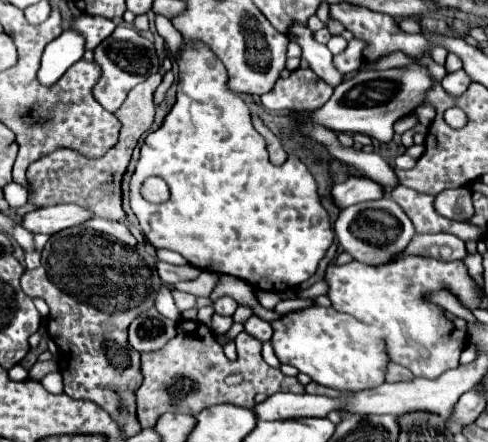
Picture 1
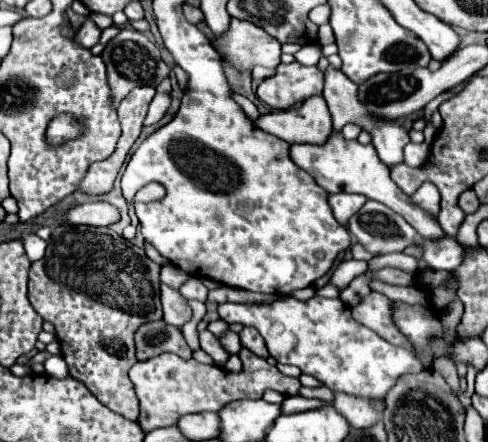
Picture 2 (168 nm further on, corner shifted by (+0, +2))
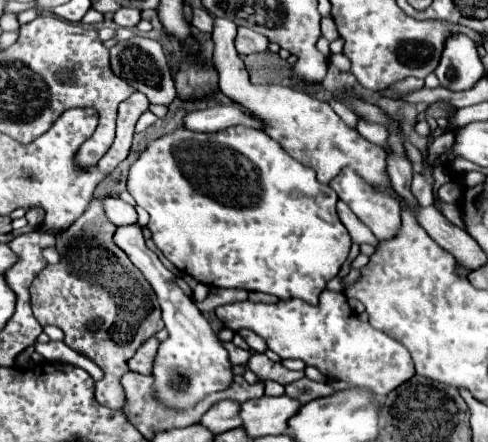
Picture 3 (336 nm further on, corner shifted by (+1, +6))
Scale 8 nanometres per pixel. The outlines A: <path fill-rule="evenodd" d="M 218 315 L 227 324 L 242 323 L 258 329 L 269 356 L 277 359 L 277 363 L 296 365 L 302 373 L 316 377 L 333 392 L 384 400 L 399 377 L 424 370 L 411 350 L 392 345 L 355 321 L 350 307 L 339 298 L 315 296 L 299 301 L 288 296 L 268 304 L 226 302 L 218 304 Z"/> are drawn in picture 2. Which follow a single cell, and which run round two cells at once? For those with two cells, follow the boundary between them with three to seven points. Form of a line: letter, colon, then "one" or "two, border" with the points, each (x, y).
A: one

